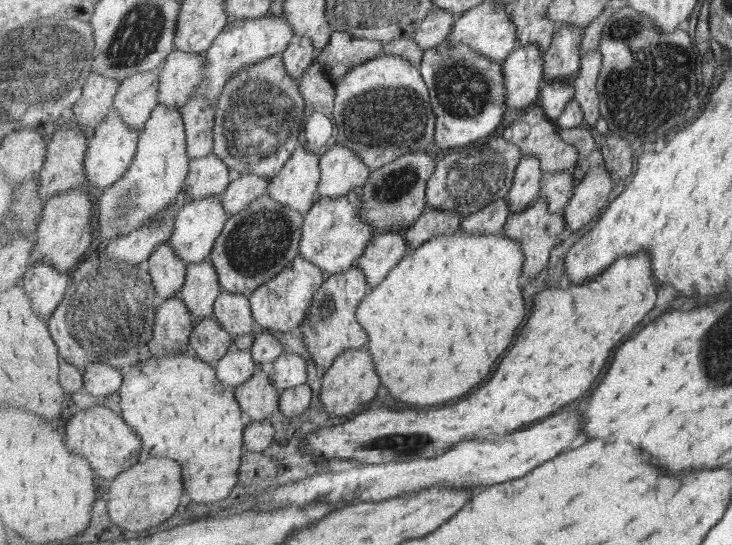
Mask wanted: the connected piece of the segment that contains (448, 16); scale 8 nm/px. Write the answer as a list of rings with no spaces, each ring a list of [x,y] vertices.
[[[434,8],[423,23],[417,27],[417,33],[414,36],[415,42],[425,51],[437,47],[443,41],[448,40],[457,18],[449,10]]]

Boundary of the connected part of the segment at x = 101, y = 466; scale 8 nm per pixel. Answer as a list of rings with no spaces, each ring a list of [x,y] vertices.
[[[100,401],[85,412],[73,416],[67,424],[69,450],[89,460],[91,468],[105,479],[114,480],[122,472],[139,462],[139,454],[143,450],[141,436],[125,422],[122,414],[117,414],[111,408],[103,406]]]

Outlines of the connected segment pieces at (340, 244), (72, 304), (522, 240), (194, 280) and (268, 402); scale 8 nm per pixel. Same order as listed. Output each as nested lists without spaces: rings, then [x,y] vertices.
[[[363,185],[356,190],[351,190],[348,196],[337,199],[319,198],[305,215],[303,223],[303,237],[301,237],[299,254],[317,264],[325,279],[331,275],[348,271],[356,266],[365,248],[371,243],[373,236],[377,234],[376,229],[367,224],[367,220],[361,220],[361,207],[363,207]]]
[[[89,260],[89,264],[83,266],[83,270],[72,274],[72,282],[68,286],[63,304],[57,307],[57,312],[53,314],[49,324],[51,336],[57,340],[58,348],[61,348],[60,356],[81,370],[85,370],[91,364],[109,364],[122,370],[137,364],[139,360],[144,360],[153,340],[157,309],[163,300],[155,290],[154,279],[147,263],[133,266],[117,260],[115,264],[109,264],[109,260]]]
[[[541,197],[533,206],[527,208],[527,210],[519,212],[519,214],[517,212],[511,213],[503,233],[523,248],[523,254],[525,254],[523,274],[531,277],[539,274],[547,266],[551,249],[555,248],[561,240],[567,238],[571,232],[573,230],[567,228],[565,214],[563,212],[551,214],[547,198]]]
[[[210,259],[189,264],[185,285],[179,292],[189,312],[197,319],[212,317],[217,297],[222,292],[219,272]]]
[[[259,371],[241,385],[235,392],[248,421],[269,419],[275,410],[280,410],[283,392],[272,386],[269,374]]]

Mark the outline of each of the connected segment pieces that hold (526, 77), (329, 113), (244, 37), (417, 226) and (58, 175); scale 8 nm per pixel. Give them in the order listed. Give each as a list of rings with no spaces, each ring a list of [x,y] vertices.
[[[537,44],[517,46],[516,50],[503,62],[506,106],[521,109],[537,104],[544,86],[545,60]]]
[[[317,60],[305,70],[300,78],[300,84],[301,94],[306,100],[305,115],[308,117],[315,112],[321,112],[327,118],[331,118],[335,126],[333,114],[337,98],[336,83],[331,80],[327,72],[321,70],[321,64]]]
[[[265,16],[229,22],[225,30],[215,39],[213,46],[207,51],[205,81],[197,87],[195,95],[205,96],[205,100],[209,100],[209,105],[217,106],[221,92],[233,74],[237,74],[239,70],[245,70],[253,64],[259,64],[271,56],[284,53],[293,38],[295,38],[295,30],[282,16]]]
[[[437,208],[426,210],[412,227],[404,231],[408,251],[417,250],[429,240],[441,234],[453,234],[464,220],[461,212],[439,212]]]
[[[66,125],[57,127],[50,137],[49,145],[47,145],[47,160],[43,166],[42,172],[38,175],[40,186],[38,192],[44,201],[55,196],[59,192],[71,190],[82,186],[86,182],[85,157],[87,157],[90,140],[83,136],[77,125]]]

